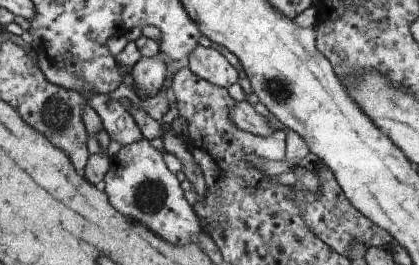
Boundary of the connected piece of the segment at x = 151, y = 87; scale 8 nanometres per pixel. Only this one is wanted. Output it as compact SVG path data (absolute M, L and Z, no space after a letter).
M142 57L132 67L131 74L134 79L132 91L140 98L153 97L164 88L163 83L167 77L166 57Z

